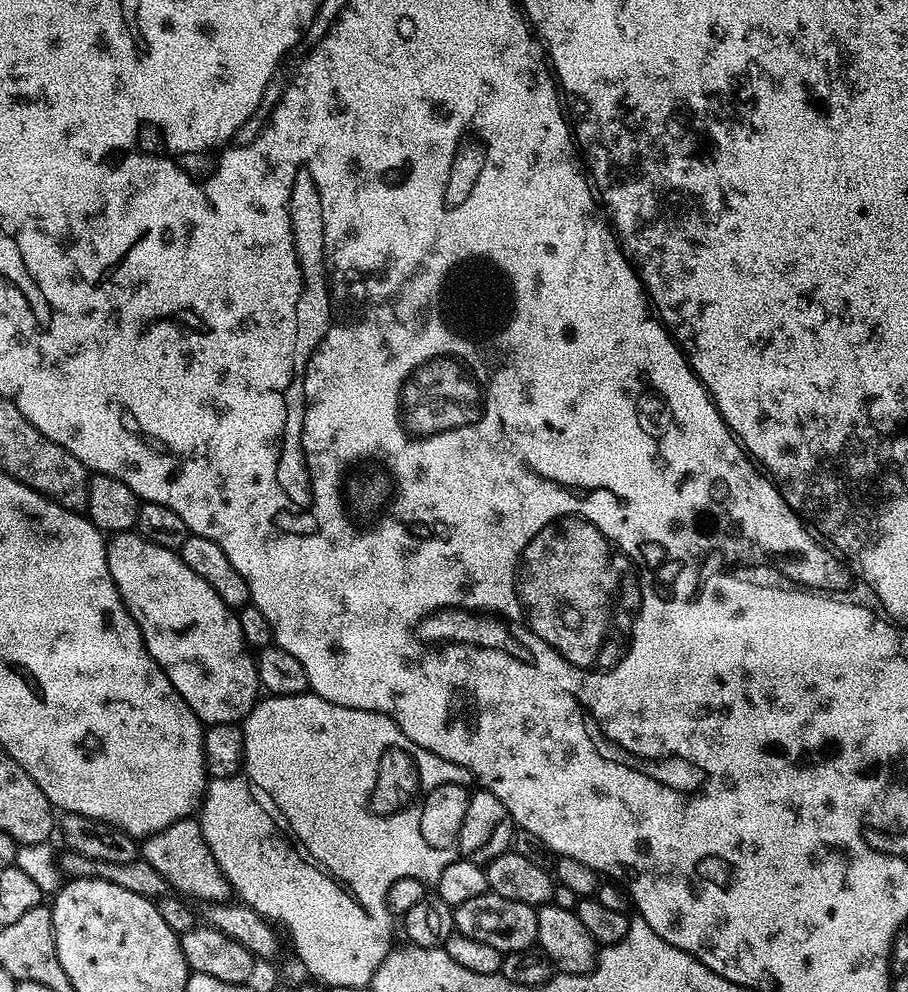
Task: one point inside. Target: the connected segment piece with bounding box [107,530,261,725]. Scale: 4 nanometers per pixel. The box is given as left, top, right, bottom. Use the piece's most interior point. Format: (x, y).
(197, 640)

